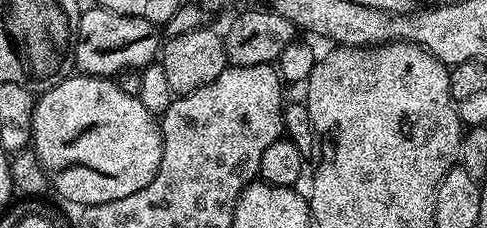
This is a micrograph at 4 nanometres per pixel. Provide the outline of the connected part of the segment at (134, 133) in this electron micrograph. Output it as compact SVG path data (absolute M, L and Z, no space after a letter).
M72 75L57 83L57 87L44 89L36 96L31 145L43 164L50 188L52 185L65 200L78 207L86 207L113 203L117 199L125 199L125 195L141 191L141 187L149 187L149 183L153 183L153 175L157 175L161 167L163 130L156 114L150 113L139 102L138 96L121 91L115 79Z

